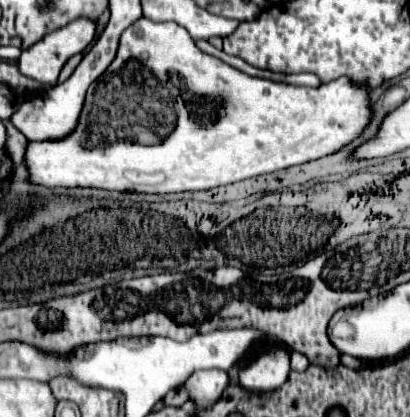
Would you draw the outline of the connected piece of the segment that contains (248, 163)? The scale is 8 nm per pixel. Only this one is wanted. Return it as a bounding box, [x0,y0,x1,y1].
[23,17,371,193]

